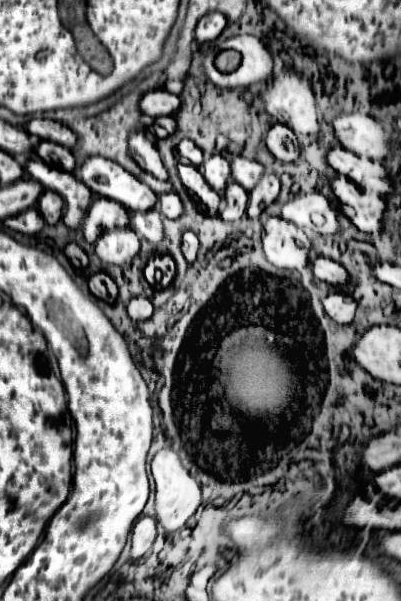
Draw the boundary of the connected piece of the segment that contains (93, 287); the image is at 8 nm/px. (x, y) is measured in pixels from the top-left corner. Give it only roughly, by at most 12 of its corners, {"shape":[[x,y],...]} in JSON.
{"shape":[[106,272],[88,276],[90,292],[112,302],[118,296],[114,280]]}

